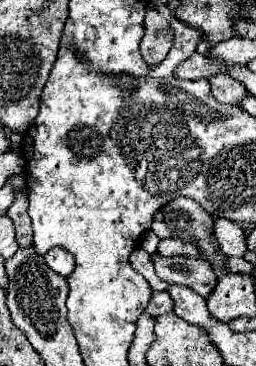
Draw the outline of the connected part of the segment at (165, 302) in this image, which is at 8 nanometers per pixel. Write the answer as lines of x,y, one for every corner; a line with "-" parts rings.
152,292
152,300
150,300
146,312
156,318
158,314
172,312
172,308
174,308
174,302
172,302
172,298
170,298
168,292

